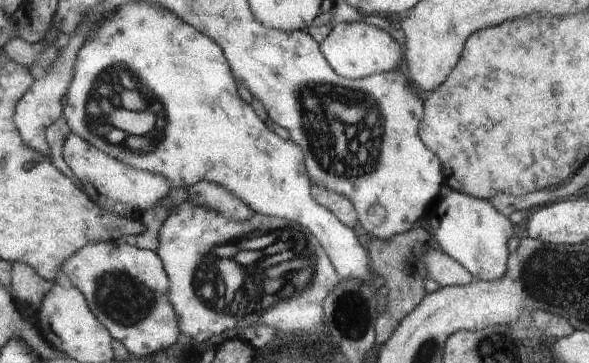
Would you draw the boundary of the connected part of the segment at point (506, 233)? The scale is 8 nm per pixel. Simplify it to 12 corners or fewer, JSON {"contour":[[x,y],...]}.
{"contour":[[452,190],[424,217],[435,246],[477,280],[507,270],[514,224]]}

